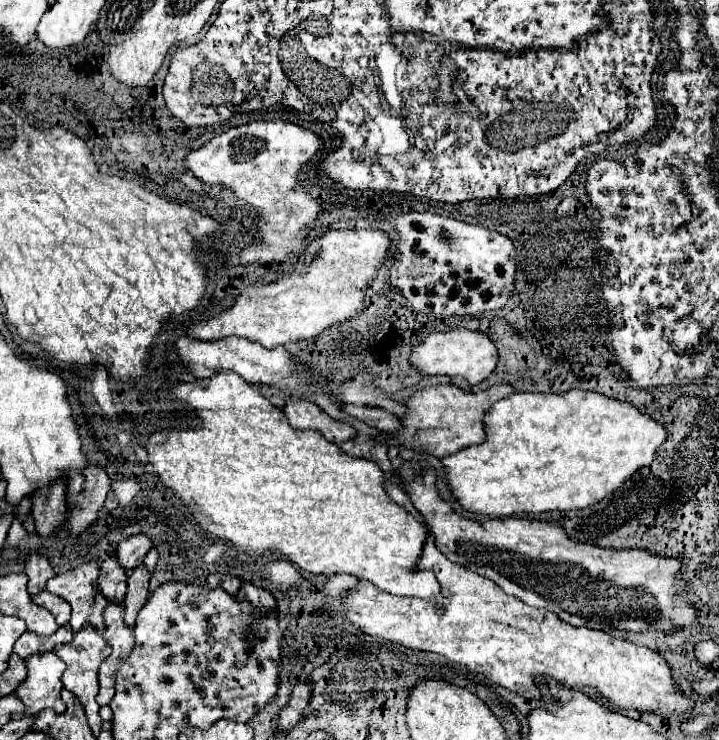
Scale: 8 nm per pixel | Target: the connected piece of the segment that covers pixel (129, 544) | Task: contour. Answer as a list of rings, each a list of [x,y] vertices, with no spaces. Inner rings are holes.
[[[135,534],[119,542],[117,558],[125,570],[133,570],[137,564],[143,562],[145,554],[151,550],[153,542],[147,534]]]

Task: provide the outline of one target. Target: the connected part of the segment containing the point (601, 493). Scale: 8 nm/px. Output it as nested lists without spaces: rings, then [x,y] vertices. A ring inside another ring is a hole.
[[[573,388],[573,390],[561,392],[561,394],[555,394],[555,392],[547,392],[547,394],[543,394],[543,392],[515,392],[509,398],[495,402],[491,406],[491,410],[485,414],[483,422],[487,424],[487,440],[479,446],[469,446],[469,448],[459,450],[457,454],[443,458],[443,464],[447,468],[447,484],[453,490],[459,504],[463,508],[467,508],[469,512],[487,514],[487,516],[495,516],[495,518],[515,516],[517,512],[519,514],[539,514],[539,512],[547,512],[547,510],[587,508],[587,506],[599,502],[601,498],[605,498],[607,494],[619,490],[619,486],[623,486],[623,482],[627,482],[627,478],[631,478],[631,474],[635,474],[635,470],[639,470],[643,466],[651,466],[651,462],[655,458],[655,450],[667,440],[665,424],[639,412],[631,402],[615,400],[615,398],[609,398],[609,396],[599,394],[595,390],[581,390],[581,388]]]

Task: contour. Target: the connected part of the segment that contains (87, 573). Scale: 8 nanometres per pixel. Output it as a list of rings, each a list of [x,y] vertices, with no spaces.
[[[89,560],[65,574],[57,574],[47,582],[47,590],[51,594],[61,596],[73,608],[71,628],[79,632],[85,624],[93,624],[97,630],[105,630],[103,626],[103,610],[107,606],[107,598],[99,594],[97,586],[99,564],[97,560]]]

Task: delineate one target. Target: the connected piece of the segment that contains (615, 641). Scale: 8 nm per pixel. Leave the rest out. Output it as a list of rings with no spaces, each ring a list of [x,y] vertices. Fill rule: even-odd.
[[[431,536],[423,546],[417,568],[435,572],[443,588],[441,596],[429,600],[393,596],[361,580],[343,604],[351,624],[365,634],[403,644],[411,650],[441,654],[449,662],[485,674],[495,684],[523,698],[541,698],[531,696],[531,678],[549,676],[571,690],[593,688],[599,696],[621,708],[647,710],[663,718],[689,716],[693,712],[693,700],[675,686],[671,666],[657,650],[585,626],[575,628],[549,610],[527,606],[519,598],[505,594],[495,582],[447,560],[435,548]]]

